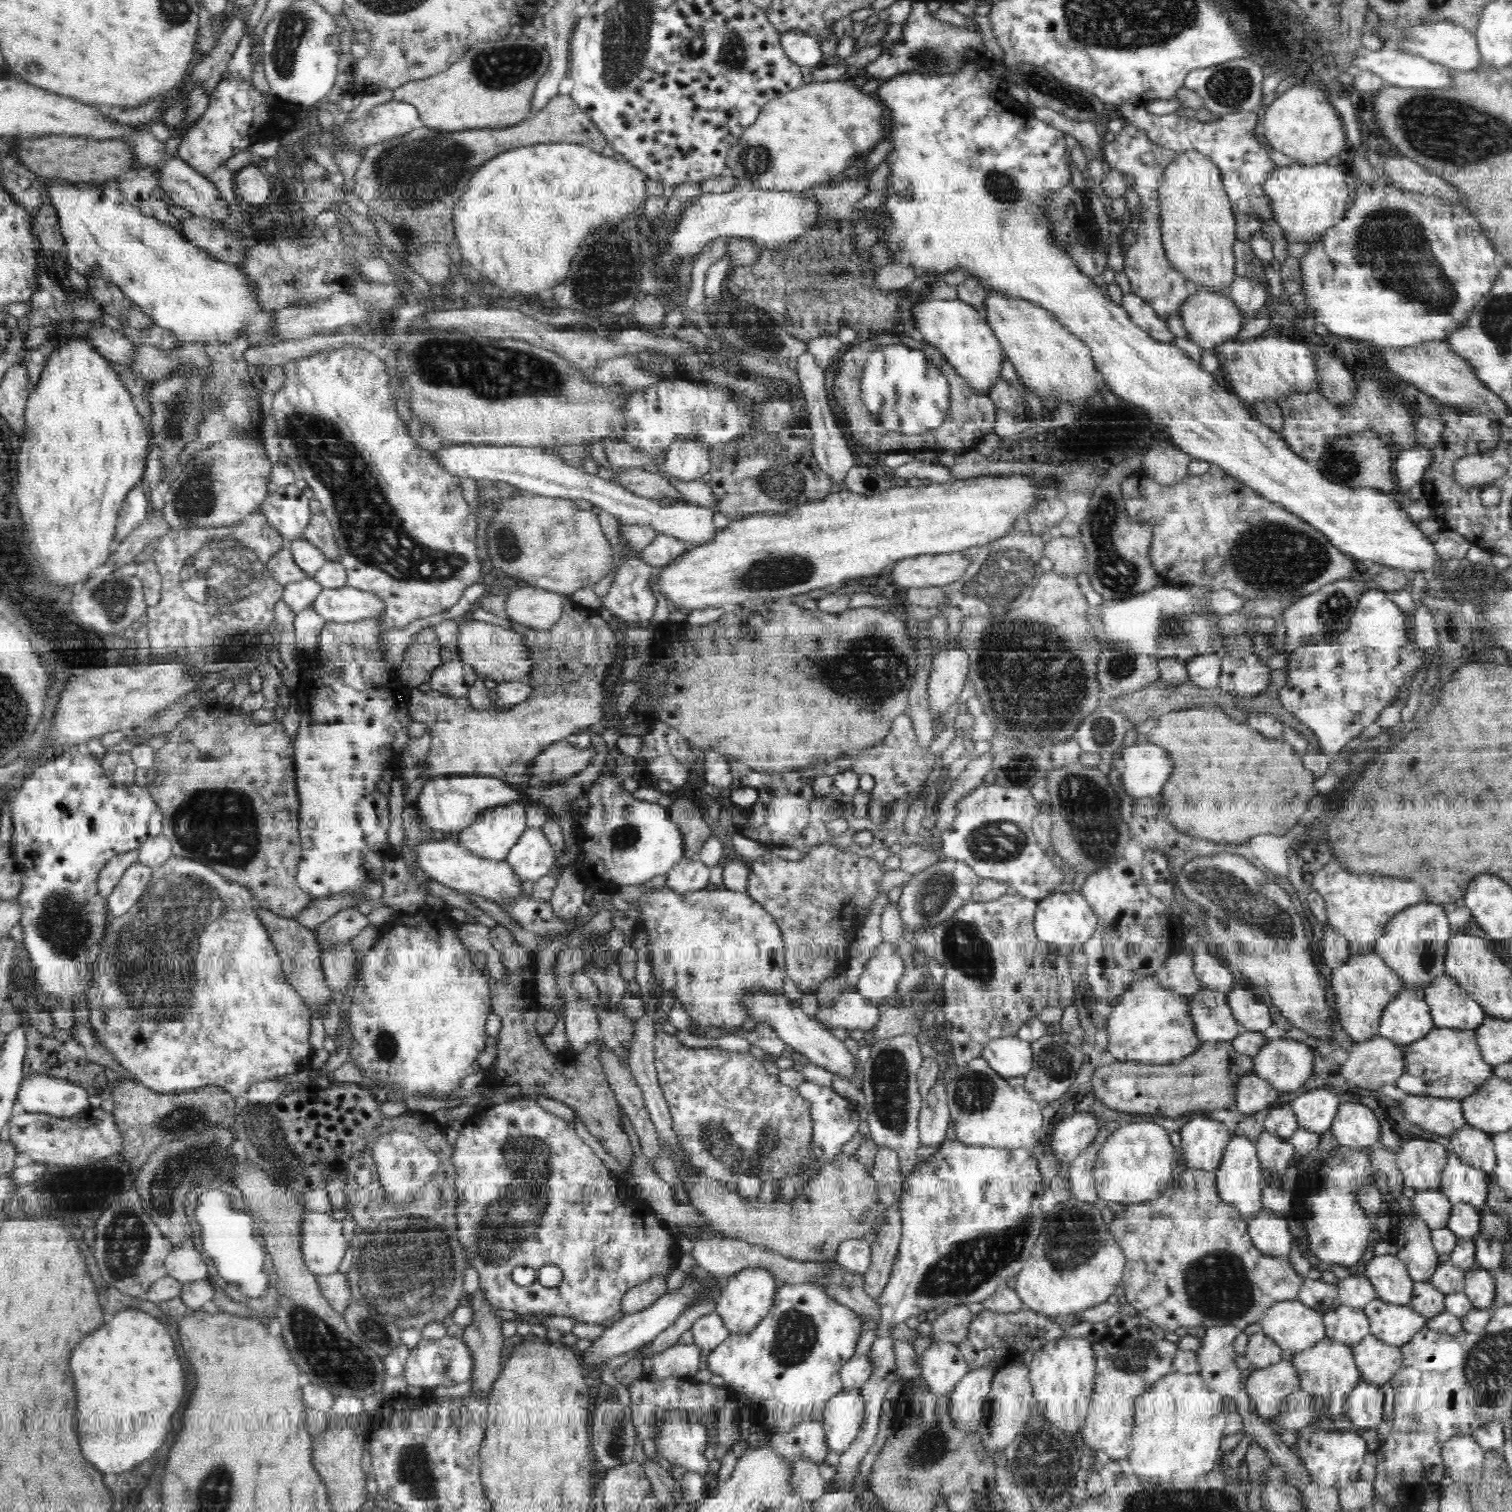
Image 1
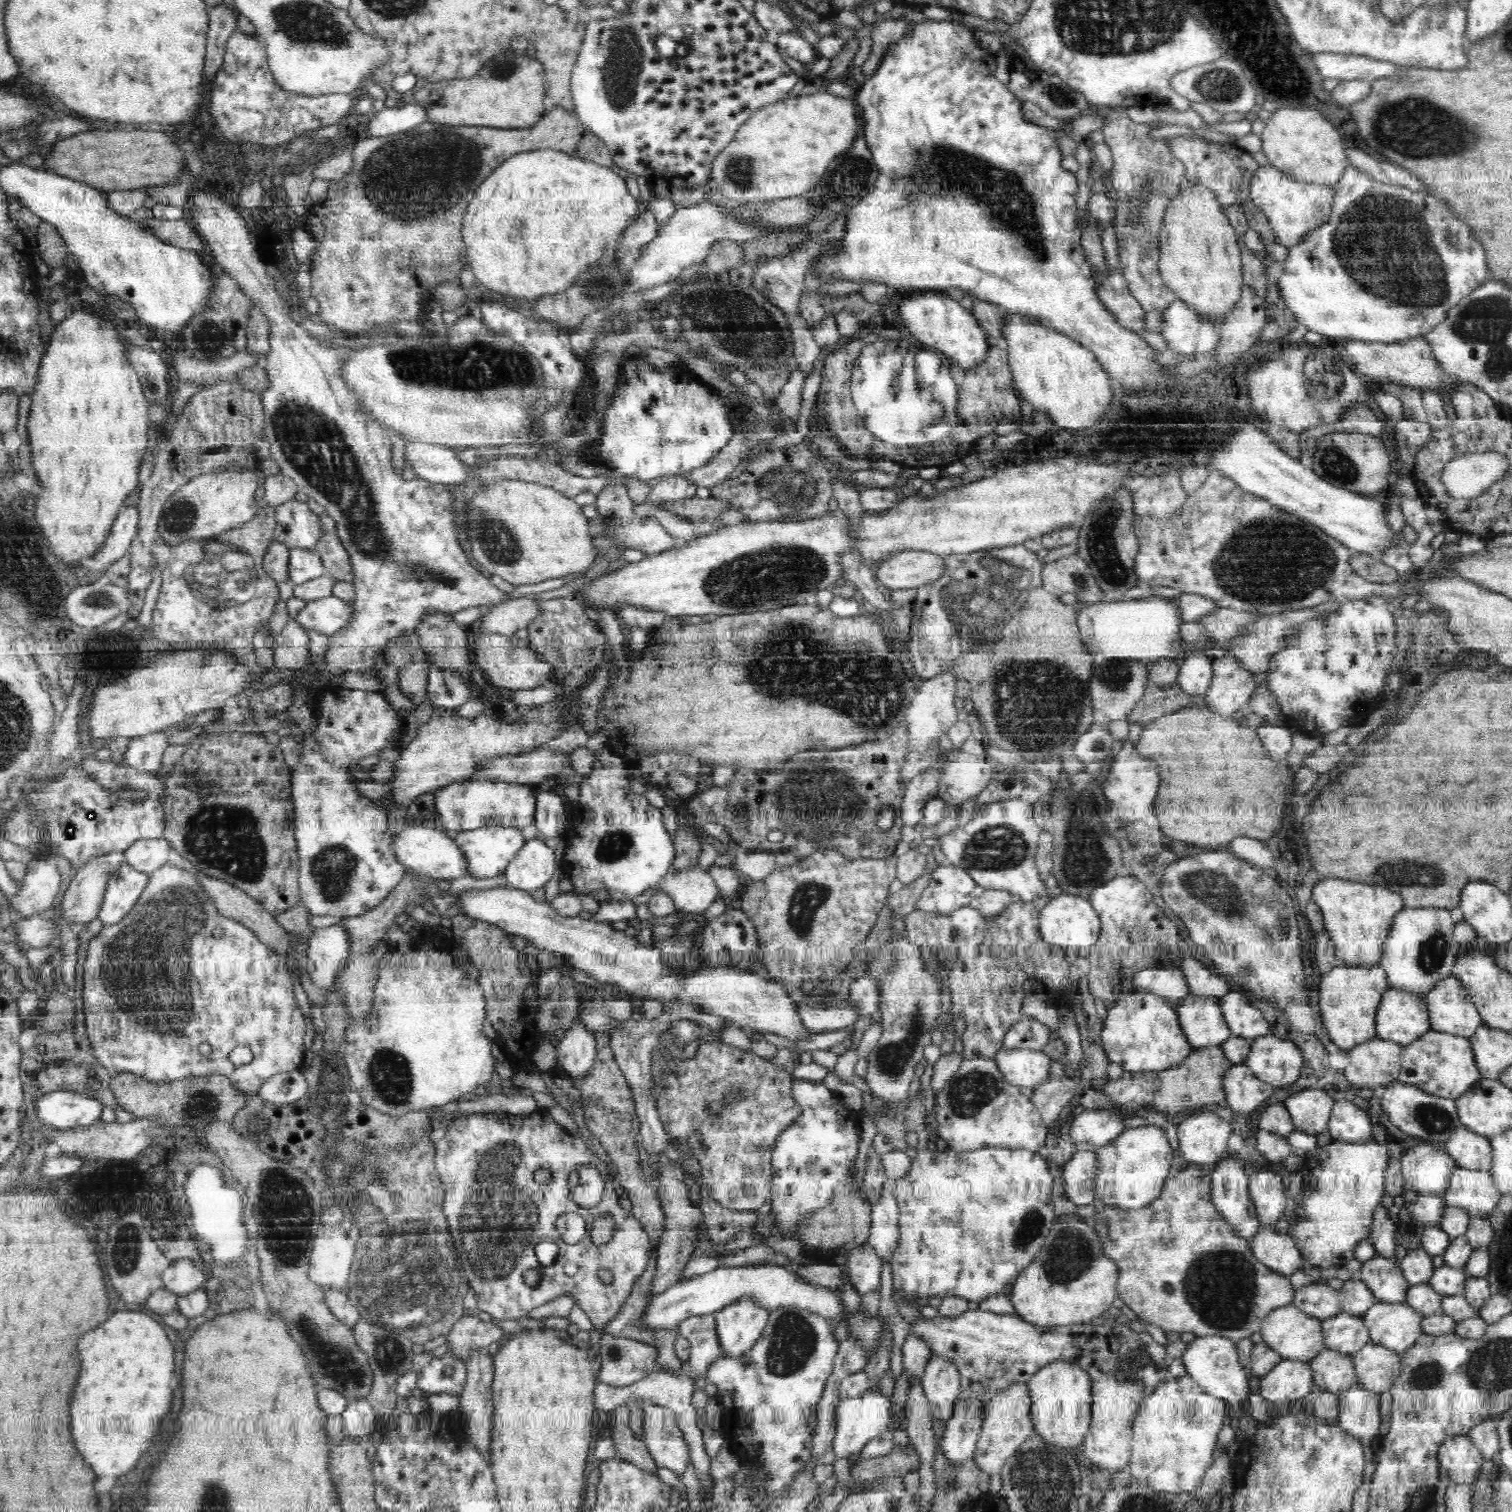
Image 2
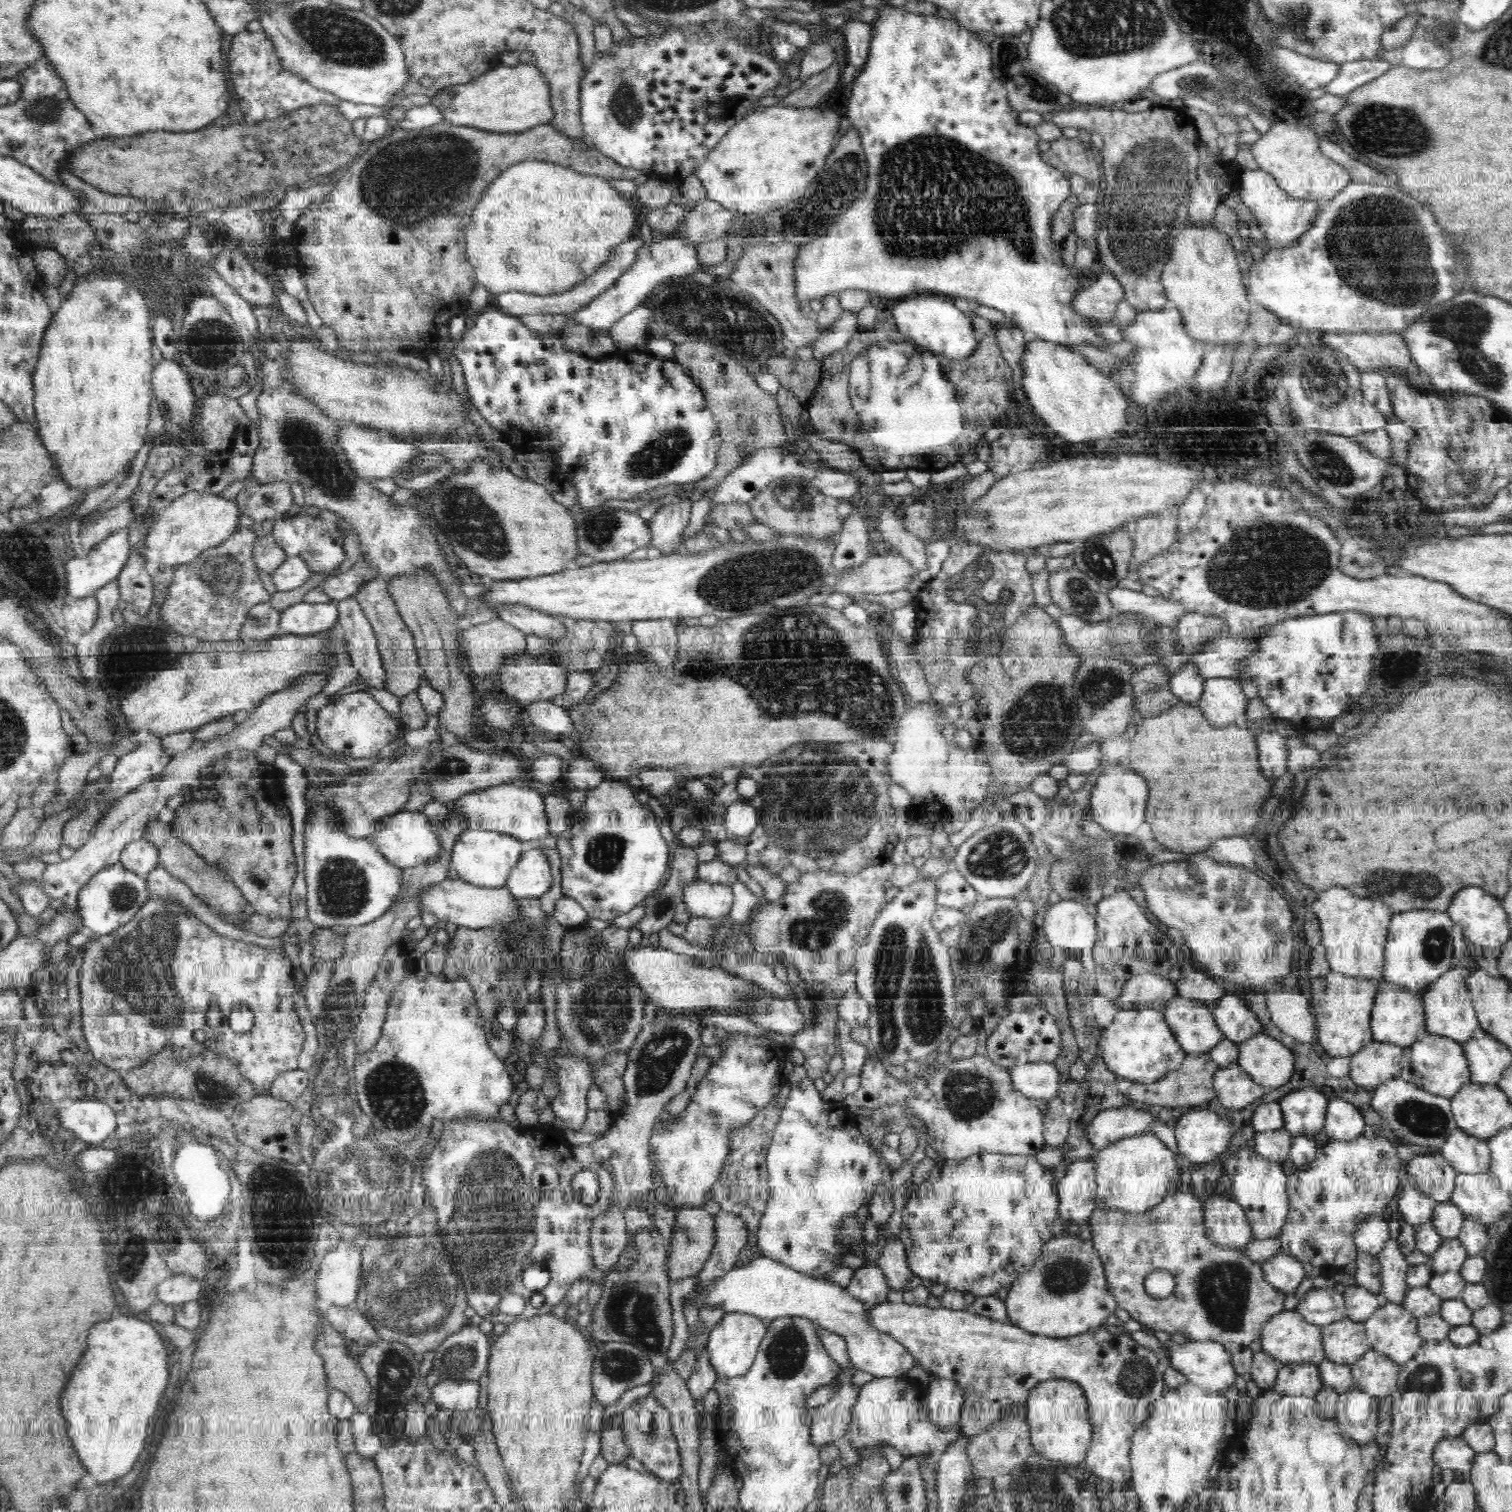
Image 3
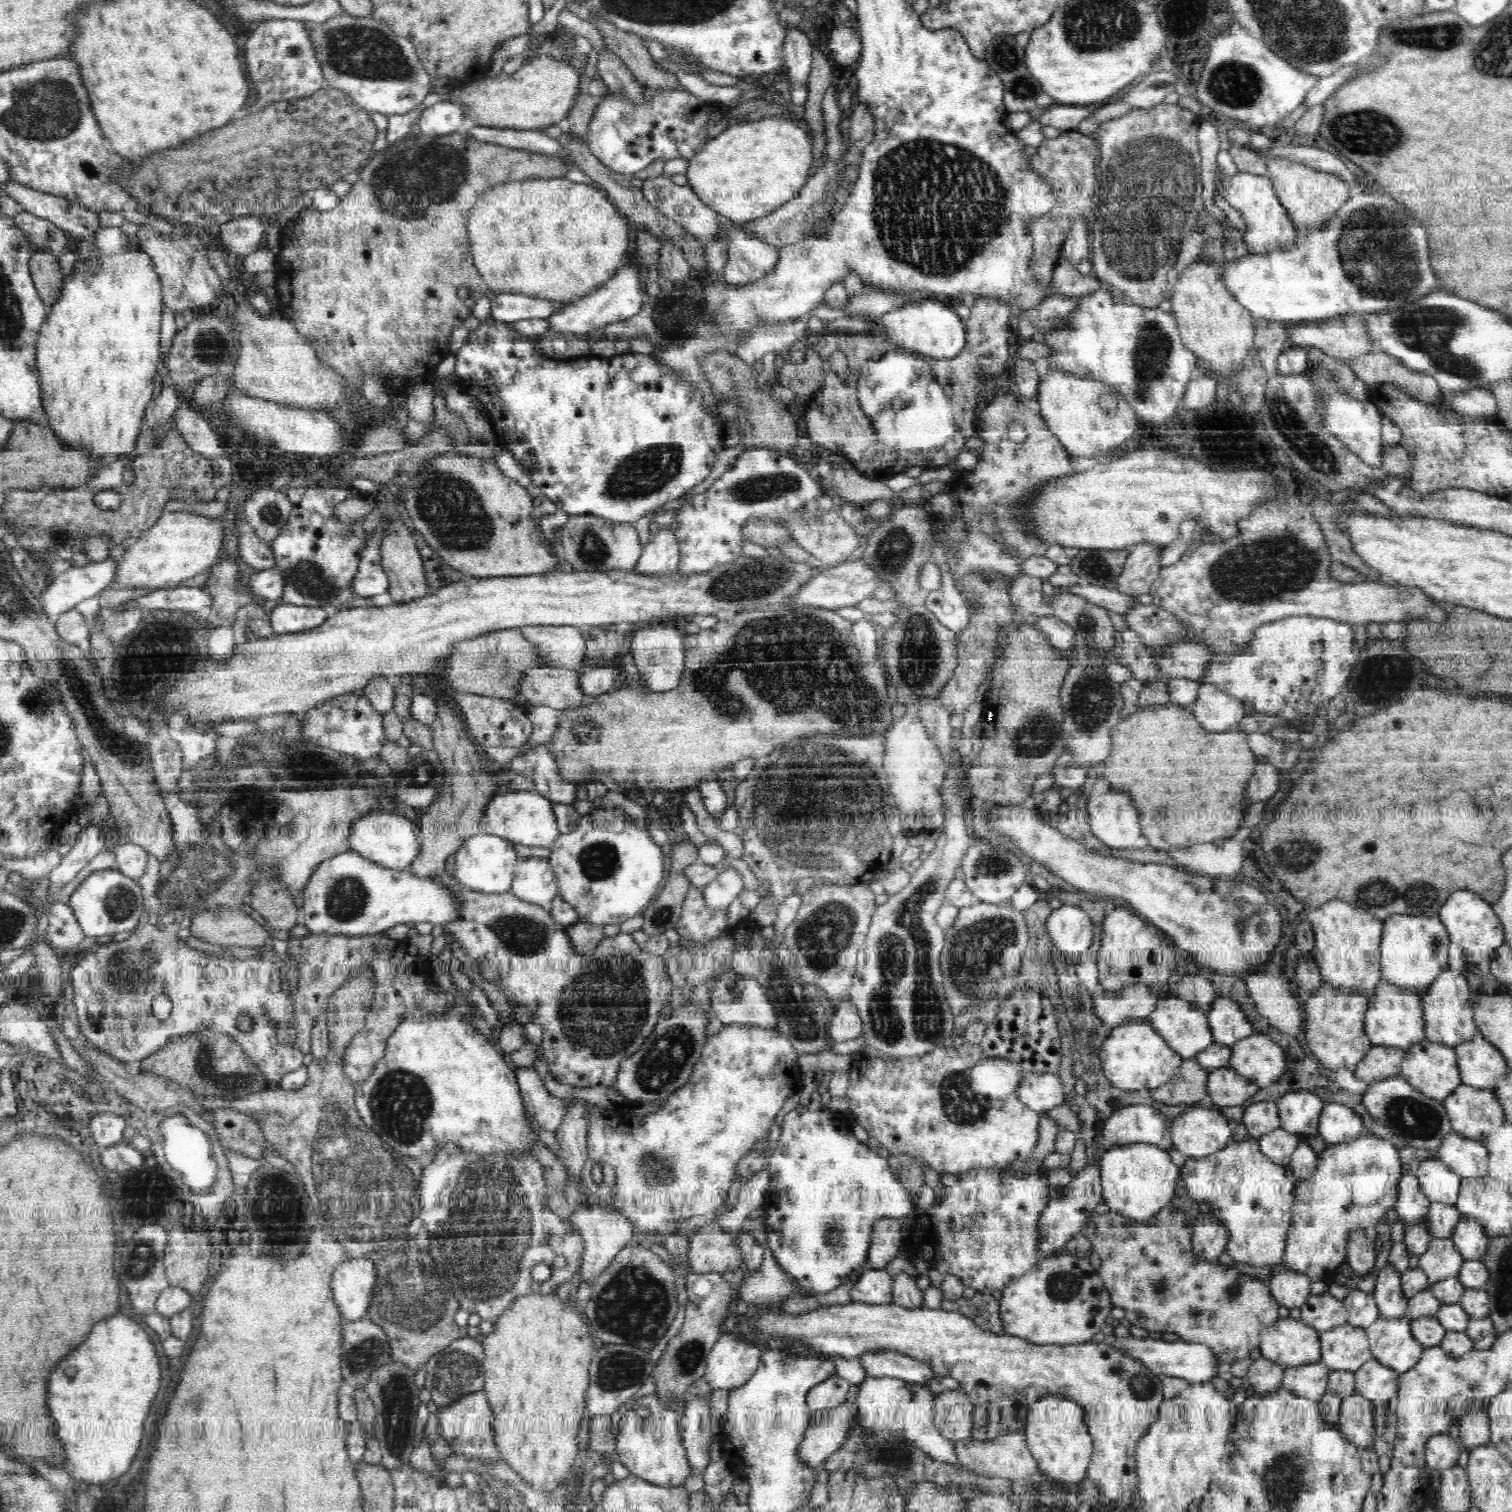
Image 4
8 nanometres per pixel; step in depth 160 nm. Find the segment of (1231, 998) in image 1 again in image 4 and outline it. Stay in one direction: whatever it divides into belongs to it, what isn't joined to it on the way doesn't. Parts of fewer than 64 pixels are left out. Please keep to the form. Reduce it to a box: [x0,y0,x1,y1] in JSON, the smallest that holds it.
[1208,998,1255,1046]

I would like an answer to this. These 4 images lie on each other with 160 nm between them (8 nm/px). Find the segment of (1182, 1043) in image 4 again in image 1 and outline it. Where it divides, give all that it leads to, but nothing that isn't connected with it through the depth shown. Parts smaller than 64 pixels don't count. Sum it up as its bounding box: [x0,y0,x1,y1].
[1189,989,1242,1042]

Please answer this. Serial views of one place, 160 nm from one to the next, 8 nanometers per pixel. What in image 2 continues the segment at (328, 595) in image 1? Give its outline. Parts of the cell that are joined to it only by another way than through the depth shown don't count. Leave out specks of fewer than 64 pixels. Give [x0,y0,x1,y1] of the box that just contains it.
[295,594,352,637]

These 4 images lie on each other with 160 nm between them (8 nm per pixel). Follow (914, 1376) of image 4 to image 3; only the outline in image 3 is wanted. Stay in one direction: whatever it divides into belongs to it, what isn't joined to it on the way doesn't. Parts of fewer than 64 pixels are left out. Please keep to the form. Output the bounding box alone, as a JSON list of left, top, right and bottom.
[685,1255,918,1379]

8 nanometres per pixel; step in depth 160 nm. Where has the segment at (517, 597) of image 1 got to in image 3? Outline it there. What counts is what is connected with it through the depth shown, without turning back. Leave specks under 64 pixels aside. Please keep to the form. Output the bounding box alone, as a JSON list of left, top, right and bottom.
[462,617,526,676]

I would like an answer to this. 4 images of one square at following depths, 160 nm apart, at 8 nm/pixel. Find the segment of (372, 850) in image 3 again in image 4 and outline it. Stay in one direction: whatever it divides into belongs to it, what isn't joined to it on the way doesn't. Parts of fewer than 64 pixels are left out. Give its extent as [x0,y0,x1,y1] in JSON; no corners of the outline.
[300,850,462,937]

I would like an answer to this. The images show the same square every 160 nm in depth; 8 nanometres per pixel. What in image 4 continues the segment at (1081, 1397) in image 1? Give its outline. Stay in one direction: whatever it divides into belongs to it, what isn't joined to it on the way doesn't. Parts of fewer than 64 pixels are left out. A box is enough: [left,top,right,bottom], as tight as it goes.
[1024,1395,1093,1484]

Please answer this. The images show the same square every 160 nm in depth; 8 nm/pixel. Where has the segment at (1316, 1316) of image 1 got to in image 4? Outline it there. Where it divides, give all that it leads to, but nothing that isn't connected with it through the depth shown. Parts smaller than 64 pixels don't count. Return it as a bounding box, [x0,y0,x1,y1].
[1260,1318,1321,1369]

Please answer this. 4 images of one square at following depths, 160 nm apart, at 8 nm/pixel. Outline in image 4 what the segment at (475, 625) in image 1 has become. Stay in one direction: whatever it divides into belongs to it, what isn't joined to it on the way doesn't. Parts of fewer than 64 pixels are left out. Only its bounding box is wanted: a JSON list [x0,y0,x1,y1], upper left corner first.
[518,664,587,710]

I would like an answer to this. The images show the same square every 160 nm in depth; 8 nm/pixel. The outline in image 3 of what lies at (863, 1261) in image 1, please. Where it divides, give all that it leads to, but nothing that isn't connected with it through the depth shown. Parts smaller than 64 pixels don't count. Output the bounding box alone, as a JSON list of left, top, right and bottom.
[846,1263,890,1305]

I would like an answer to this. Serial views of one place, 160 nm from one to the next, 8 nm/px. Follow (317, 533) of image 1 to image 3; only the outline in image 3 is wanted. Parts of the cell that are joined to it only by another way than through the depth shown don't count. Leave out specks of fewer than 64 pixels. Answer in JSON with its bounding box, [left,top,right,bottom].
[354,576,423,699]

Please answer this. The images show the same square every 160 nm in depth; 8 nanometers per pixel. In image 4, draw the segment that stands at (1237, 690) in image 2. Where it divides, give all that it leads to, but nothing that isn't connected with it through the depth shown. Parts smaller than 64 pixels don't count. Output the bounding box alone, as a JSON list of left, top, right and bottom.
[1186,684,1245,732]

